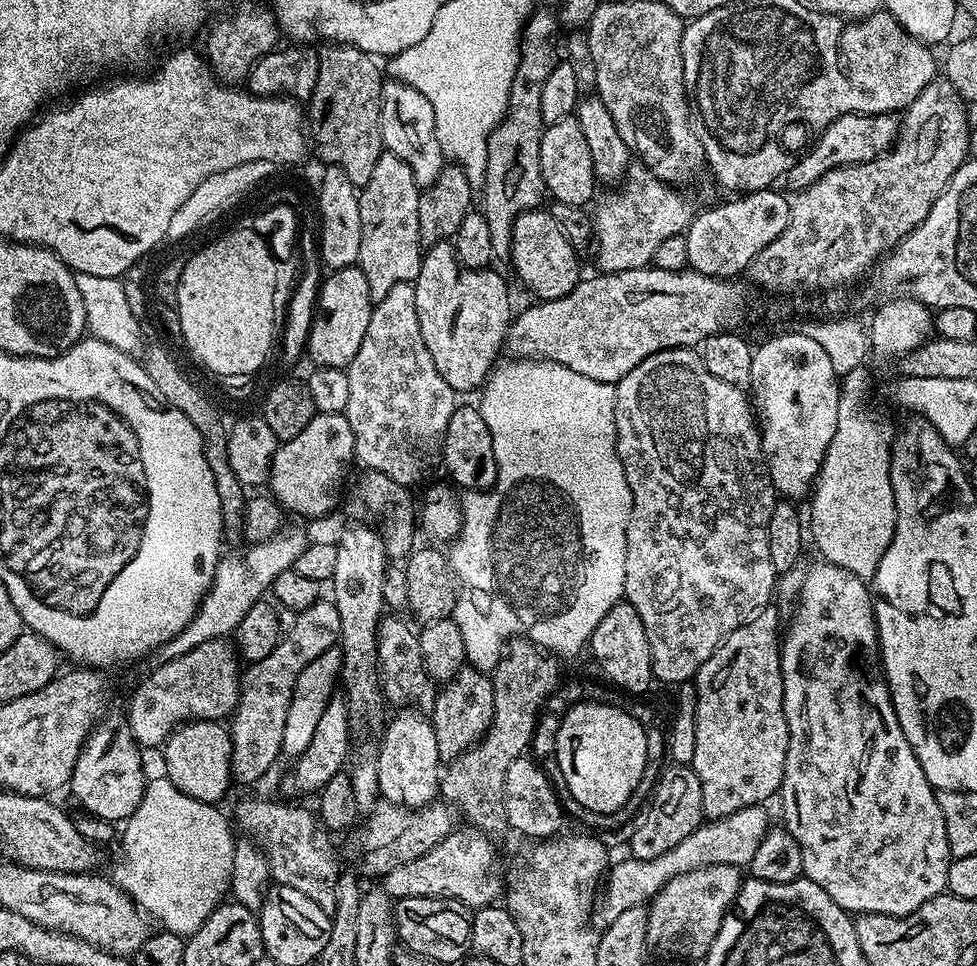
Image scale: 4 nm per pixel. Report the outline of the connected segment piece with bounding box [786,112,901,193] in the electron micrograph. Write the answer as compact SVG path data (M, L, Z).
M883 112L882 114L846 114L830 122L830 126L826 126L824 131L815 137L814 143L797 159L796 164L790 166L786 183L792 187L793 193L797 193L818 182L818 178L822 178L822 174L830 170L847 164L870 162L896 143L896 135L900 132L900 121L899 115Z

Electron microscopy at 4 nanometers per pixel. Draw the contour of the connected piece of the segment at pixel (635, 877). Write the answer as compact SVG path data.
M751 804L742 810L734 810L729 816L717 816L701 823L694 834L686 834L678 846L670 846L666 854L658 854L658 858L649 860L634 860L625 858L611 865L602 884L602 895L598 900L598 907L594 916L601 920L601 925L607 926L618 918L630 906L647 905L670 882L670 878L678 878L678 874L693 872L711 864L729 864L738 869L751 865L754 853L762 838L766 838L770 821L768 821L767 807L764 804Z

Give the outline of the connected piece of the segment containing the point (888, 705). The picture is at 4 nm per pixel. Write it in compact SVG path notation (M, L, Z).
M819 562L805 571L802 590L795 601L796 613L792 625L787 625L780 645L782 686L784 687L784 717L788 727L788 749L784 763L784 780L780 784L778 800L784 803L784 820L788 832L794 834L798 846L802 846L804 876L813 880L838 906L849 914L886 914L887 916L908 916L930 898L941 895L948 886L948 865L954 857L948 848L946 822L938 806L937 789L922 774L922 766L898 726L898 716L888 693L888 683L882 675L880 662L880 639L876 633L876 615L872 609L872 593L865 577L856 576L827 562Z

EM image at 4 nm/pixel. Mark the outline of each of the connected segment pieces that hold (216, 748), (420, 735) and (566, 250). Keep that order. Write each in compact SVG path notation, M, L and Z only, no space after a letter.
M193 720L172 730L162 746L164 752L163 775L178 786L182 794L207 804L216 804L228 792L228 783L233 783L232 739L223 723L214 720Z
M416 710L397 712L400 713L389 722L380 740L380 753L374 756L378 766L380 794L391 804L400 804L403 808L421 808L433 803L440 790L442 761L438 754L438 742L434 742L431 719Z
M533 210L523 212L514 222L512 231L512 251L510 261L516 276L533 292L537 301L562 298L574 290L574 286L580 283L580 260L575 248L570 246L566 234L554 222L551 211Z

